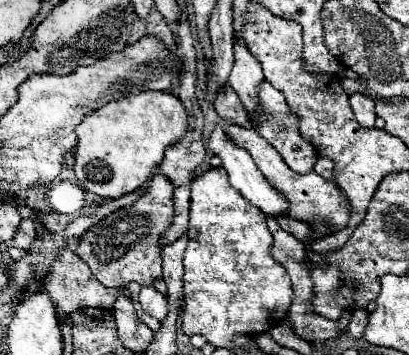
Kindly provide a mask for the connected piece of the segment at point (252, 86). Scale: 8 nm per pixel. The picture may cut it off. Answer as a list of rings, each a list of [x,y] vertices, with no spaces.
[[[238,41],[234,43],[234,57],[236,61],[228,77],[228,85],[238,93],[250,115],[250,123],[254,123],[256,121],[254,115],[258,113],[258,85],[262,85],[264,73],[260,63]]]

